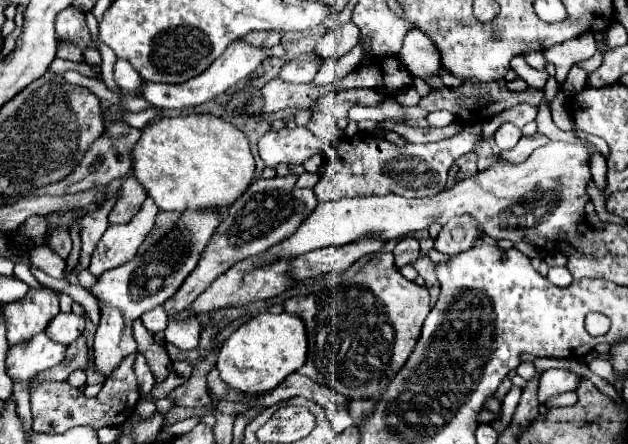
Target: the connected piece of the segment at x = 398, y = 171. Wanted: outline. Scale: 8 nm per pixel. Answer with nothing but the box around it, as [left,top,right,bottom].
[314,124,482,202]

